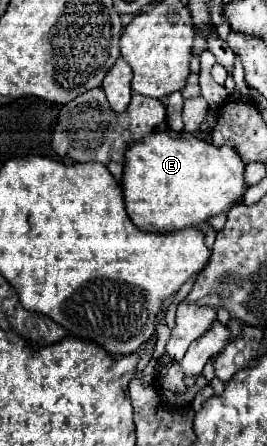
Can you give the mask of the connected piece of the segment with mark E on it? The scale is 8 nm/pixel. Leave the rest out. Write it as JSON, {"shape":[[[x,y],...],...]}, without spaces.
{"shape":[[[154,131],[154,135],[146,135],[142,143],[130,143],[130,147],[126,149],[124,175],[120,181],[126,213],[132,223],[142,231],[170,233],[174,229],[194,227],[216,213],[228,211],[234,203],[242,199],[244,191],[248,189],[244,183],[244,167],[246,165],[232,147],[214,147],[186,133]]]}

